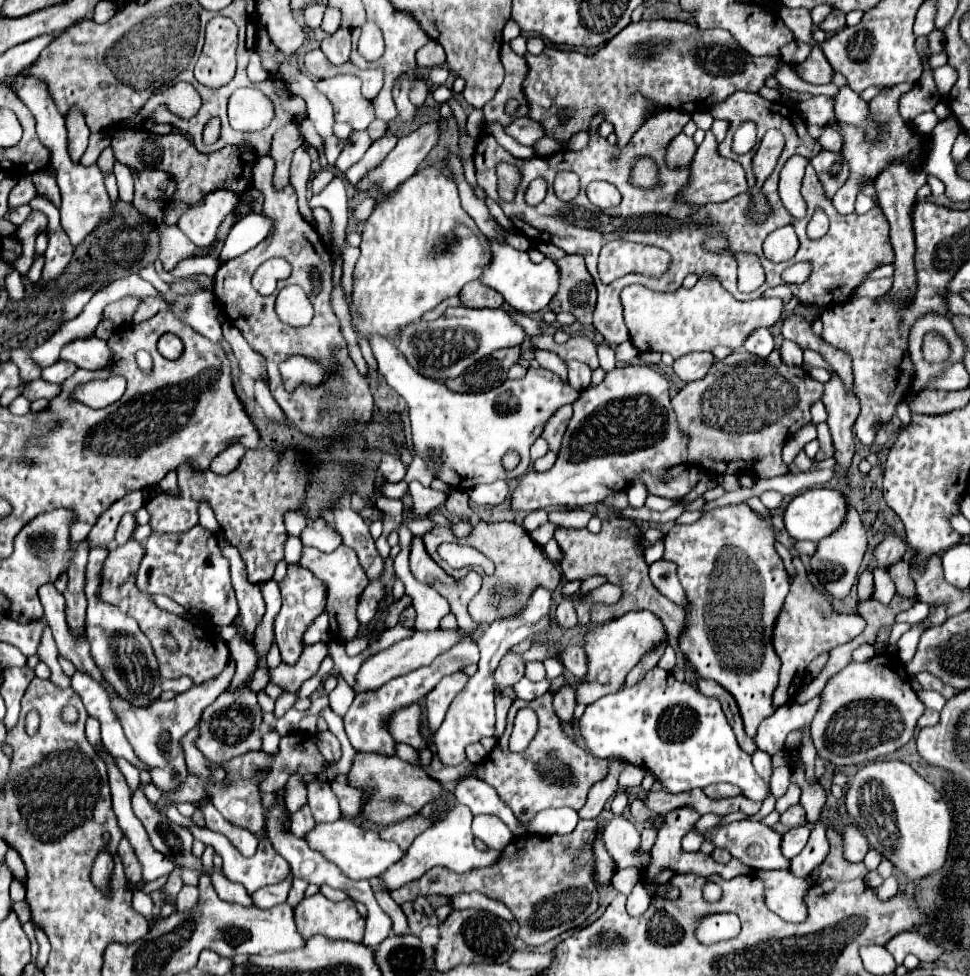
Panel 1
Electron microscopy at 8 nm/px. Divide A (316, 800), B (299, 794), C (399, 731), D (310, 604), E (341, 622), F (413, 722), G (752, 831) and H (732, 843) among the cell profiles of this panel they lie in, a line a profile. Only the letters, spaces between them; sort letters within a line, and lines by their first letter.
A
B
C F
D
E
G H

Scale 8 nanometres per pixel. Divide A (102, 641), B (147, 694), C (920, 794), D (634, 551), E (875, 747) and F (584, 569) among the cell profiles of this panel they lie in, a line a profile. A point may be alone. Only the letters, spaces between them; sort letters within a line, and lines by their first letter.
A B
C
D F
E

